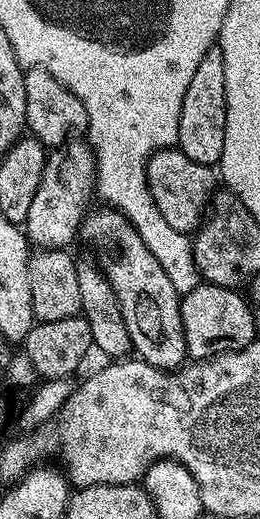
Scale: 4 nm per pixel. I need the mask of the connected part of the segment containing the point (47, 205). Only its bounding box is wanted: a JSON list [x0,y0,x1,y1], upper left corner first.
[24,139,96,249]

